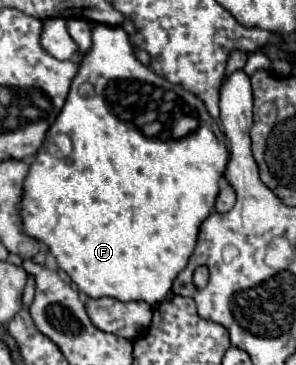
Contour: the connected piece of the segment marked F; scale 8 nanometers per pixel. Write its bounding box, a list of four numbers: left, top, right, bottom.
[22,24,228,306]

